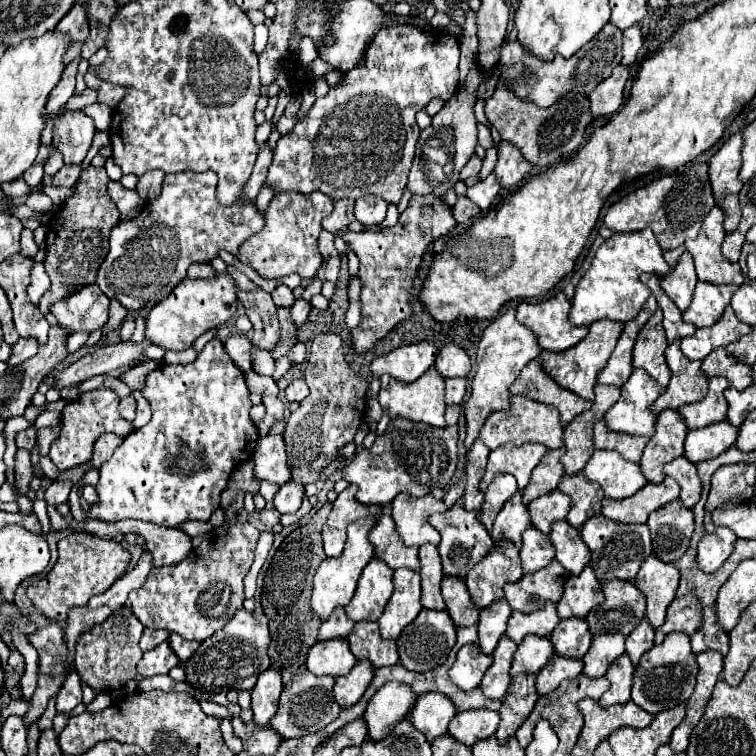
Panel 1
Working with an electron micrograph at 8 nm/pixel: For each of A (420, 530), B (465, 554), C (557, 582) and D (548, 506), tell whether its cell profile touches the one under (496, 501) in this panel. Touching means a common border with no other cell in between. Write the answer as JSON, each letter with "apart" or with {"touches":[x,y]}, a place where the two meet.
{"A":"apart","B":{"touches":[482,523]},"C":"apart","D":"apart"}

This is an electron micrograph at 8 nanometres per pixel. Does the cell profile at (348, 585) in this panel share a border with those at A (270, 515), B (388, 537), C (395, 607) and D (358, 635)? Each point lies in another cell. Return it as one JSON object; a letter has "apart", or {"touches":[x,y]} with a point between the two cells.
{"A":"apart","B":{"touches":[369,540]},"C":"apart","D":"apart"}

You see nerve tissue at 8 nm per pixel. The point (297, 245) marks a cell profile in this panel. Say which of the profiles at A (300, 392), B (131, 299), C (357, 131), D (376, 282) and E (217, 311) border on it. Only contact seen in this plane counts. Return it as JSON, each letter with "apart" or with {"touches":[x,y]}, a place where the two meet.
{"A":"apart","B":{"touches":[252,235]},"C":{"touches":[307,193]},"D":"apart","E":"apart"}

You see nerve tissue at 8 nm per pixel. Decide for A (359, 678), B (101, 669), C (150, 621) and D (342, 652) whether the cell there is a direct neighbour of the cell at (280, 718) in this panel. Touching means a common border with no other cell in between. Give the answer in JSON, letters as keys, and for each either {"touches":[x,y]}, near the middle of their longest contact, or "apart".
{"A":{"touches":[333,695]},"B":"apart","C":"apart","D":{"touches":[319,675]}}

